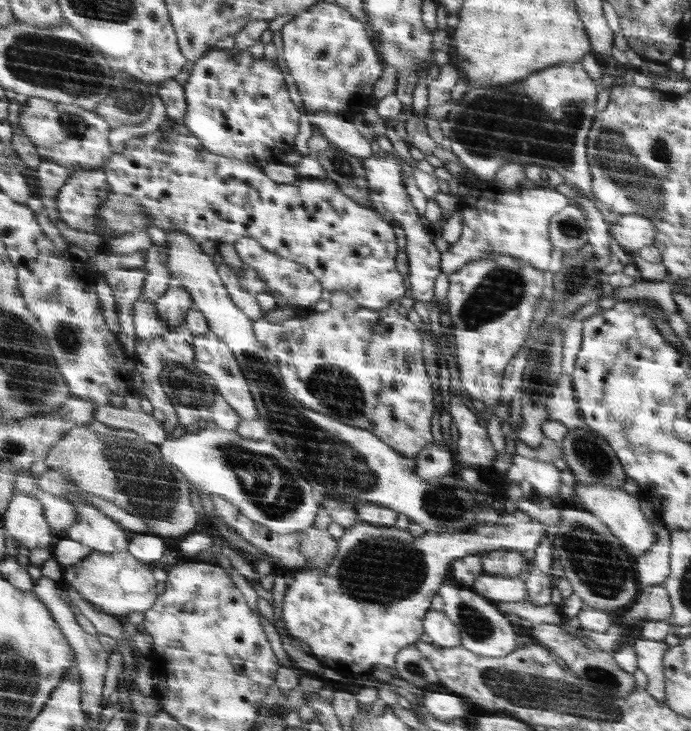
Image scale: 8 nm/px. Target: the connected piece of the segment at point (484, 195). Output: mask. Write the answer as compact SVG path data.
M463 178L463 182L468 192L459 200L457 211L462 217L462 234L458 242L441 254L441 272L450 276L469 262L489 258L492 254L509 254L548 273L554 249L548 232L550 218L572 202L555 188L519 188L512 191L502 190L495 183L480 178Z

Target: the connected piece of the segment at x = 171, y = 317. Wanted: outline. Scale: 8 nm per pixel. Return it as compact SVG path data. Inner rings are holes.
M172 283L155 305L161 322L168 326L180 326L184 324L187 312L194 305L194 298L184 287Z

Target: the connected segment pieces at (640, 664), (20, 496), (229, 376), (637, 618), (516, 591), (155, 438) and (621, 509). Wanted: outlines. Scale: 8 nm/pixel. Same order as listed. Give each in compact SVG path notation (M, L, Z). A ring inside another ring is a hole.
M635 637L633 648L637 654L637 668L648 677L644 690L658 702L665 702L663 658L670 646L664 640L648 640Z
M18 491L1 518L16 543L30 550L51 548L57 543L48 524L45 504L37 496Z
M210 332L203 335L195 335L195 358L193 365L205 372L213 381L214 385L220 395L226 400L226 403L230 405L230 409L236 412L236 415L240 417L240 421L252 421L254 418L258 418L256 414L256 402L252 399L250 384L243 375L243 371L239 367L238 360L235 358L235 353L231 350L231 347L218 338L215 334Z
M652 585L644 588L632 606L624 607L613 613L613 625L619 627L622 634L636 632L638 626L649 620L671 622L674 607L671 605L667 587Z
M480 573L472 589L480 596L497 602L524 602L527 600L525 581L520 577Z
M98 405L96 420L106 424L110 429L134 431L146 442L155 443L157 446L171 433L166 431L154 416L149 416L143 411L128 410L126 407Z
M580 483L575 485L574 490L576 504L602 519L611 534L615 535L632 554L640 556L656 544L658 537L652 531L652 524L640 512L638 500L623 488L600 483Z

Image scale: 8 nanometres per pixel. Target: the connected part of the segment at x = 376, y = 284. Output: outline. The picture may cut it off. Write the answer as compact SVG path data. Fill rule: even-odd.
M170 118L162 122L154 133L140 135L123 142L122 151L112 151L110 161L108 161L107 167L104 167L103 170L108 175L110 196L108 196L107 203L100 209L99 216L101 216L103 224L107 226L107 232L113 234L115 238L120 238L123 234L128 234L128 232L134 232L135 230L147 230L146 224L149 220L154 222L158 228L164 230L165 233L173 232L175 228L178 228L197 244L204 244L206 240L213 240L218 246L224 243L235 244L241 238L249 236L254 238L256 242L259 242L260 246L264 247L264 250L274 252L274 254L280 255L280 258L292 258L294 262L305 266L312 274L316 275L316 278L321 283L324 282L323 285L326 290L330 292L347 292L361 307L380 310L386 308L388 302L405 296L406 288L404 288L404 282L402 282L402 275L396 270L396 260L394 260L398 248L396 248L396 236L394 236L392 226L380 218L380 213L376 214L374 210L368 210L368 208L356 204L354 200L350 200L348 196L344 196L338 186L334 182L330 182L330 180L302 178L302 180L296 182L296 186L292 186L292 184L276 184L264 174L263 169L260 167L254 166L252 163L236 160L235 158L226 158L214 154L212 151L204 148L199 138L187 129L186 124L178 123Z

